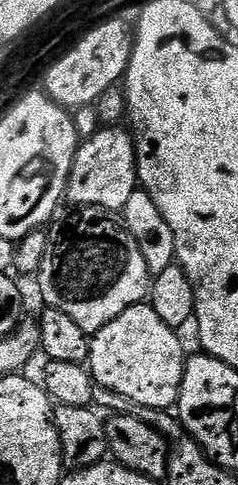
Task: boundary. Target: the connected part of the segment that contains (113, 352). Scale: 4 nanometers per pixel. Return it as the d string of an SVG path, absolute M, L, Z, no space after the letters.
M152 304L132 305L123 315L111 319L107 327L92 334L87 368L102 389L115 391L136 405L172 410L179 399L187 360L187 352L177 336L178 330L163 323Z

